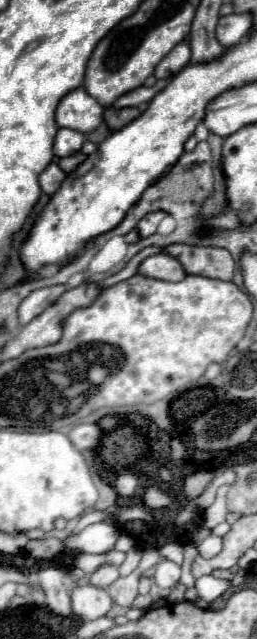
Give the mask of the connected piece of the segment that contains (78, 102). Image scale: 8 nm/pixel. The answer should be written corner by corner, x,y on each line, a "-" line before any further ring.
77,87
61,99
55,111
55,119
59,127
67,127
87,135
101,125
103,107
91,95
87,95
83,87

